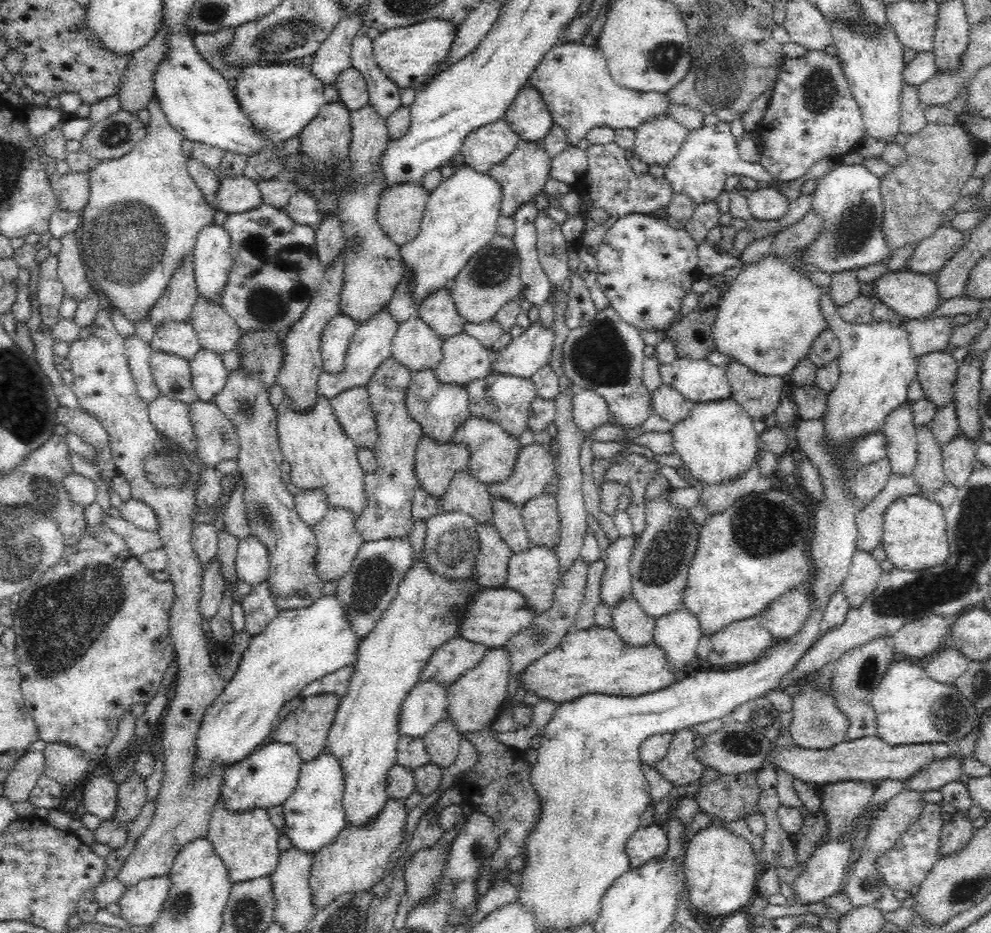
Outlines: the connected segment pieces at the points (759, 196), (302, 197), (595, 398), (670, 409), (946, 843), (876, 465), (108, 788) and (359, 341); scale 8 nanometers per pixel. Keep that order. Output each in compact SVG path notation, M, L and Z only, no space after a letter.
M776 187L756 188L747 196L753 219L757 221L778 221L788 212L790 203Z
M300 188L292 194L285 210L294 222L310 226L314 231L320 227L324 218L320 213L316 197L312 197L307 190Z
M577 389L572 400L573 421L585 432L609 422L611 413L604 397L593 390Z
M663 382L651 394L654 414L674 425L692 412L694 402Z
M958 811L945 822L940 839L940 856L948 856L960 852L975 834L974 820L967 816L967 811Z
M881 458L857 470L852 491L864 504L869 503L886 486L892 475L889 458Z
M96 776L86 784L81 812L88 812L100 821L111 820L118 804L117 782L110 776Z
M386 304L380 312L372 314L370 318L357 323L355 334L352 336L350 346L348 348L348 356L344 361L344 370L341 373L330 374L326 371L320 373L318 382L316 383L319 394L330 399L340 392L355 386L365 386L370 382L372 374L376 372L376 368L392 355L392 340L398 332L398 322L389 311L389 304Z

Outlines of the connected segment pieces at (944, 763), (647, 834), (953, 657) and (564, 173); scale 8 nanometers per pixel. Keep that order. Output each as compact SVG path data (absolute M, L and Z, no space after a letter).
M956 753L943 760L936 760L918 771L914 776L905 779L905 788L922 793L926 790L939 790L947 782L959 780L964 773L963 761L964 759Z
M656 823L646 827L640 826L626 842L624 851L626 851L630 866L642 866L652 858L666 854L668 848L666 834L666 828Z
M946 648L940 651L930 662L924 664L928 677L942 683L953 684L966 672L969 658L957 648Z
M568 146L551 160L550 176L572 185L587 168L587 151L578 146Z

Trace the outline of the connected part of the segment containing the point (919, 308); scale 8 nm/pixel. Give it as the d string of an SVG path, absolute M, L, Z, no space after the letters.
M904 270L882 274L872 295L902 317L924 319L943 303L937 286L934 275Z

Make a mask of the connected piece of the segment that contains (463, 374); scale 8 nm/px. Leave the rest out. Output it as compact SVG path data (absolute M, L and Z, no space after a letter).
M460 332L444 339L442 360L433 370L440 382L467 385L476 378L486 378L493 370L493 356L468 333Z

